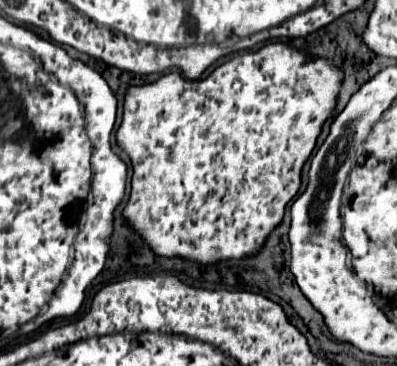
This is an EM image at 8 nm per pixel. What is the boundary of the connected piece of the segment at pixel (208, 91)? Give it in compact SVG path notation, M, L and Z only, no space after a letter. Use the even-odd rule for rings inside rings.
M281 42L267 44L259 50L239 54L219 68L215 68L207 78L203 80L187 80L177 72L161 76L157 82L145 84L145 86L133 86L125 94L125 112L123 122L117 130L117 142L119 146L129 154L133 164L133 178L131 178L131 196L123 210L123 216L129 220L129 224L135 228L137 234L143 236L143 240L153 248L155 254L161 256L183 256L197 260L201 264L213 264L225 258L243 258L251 256L263 246L271 230L283 220L283 212L287 202L297 194L301 186L301 168L305 160L311 156L317 136L321 132L323 122L329 118L331 110L335 108L335 96L339 94L339 72L331 68L325 60L311 60L303 56L303 52L295 52L295 48L289 48Z

